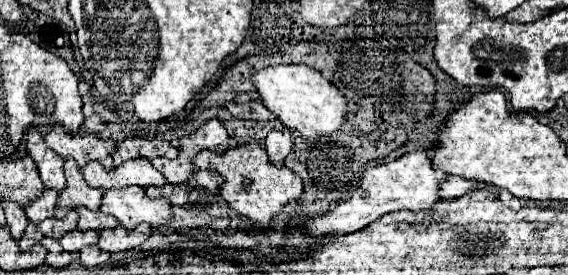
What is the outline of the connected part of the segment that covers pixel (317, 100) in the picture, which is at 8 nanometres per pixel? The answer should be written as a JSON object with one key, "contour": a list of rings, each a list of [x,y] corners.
{"contour":[[[273,65],[273,67],[259,69],[253,75],[253,85],[263,105],[285,127],[297,129],[301,137],[307,141],[333,133],[343,125],[347,99],[343,99],[343,93],[335,85],[331,85],[319,71],[307,65]]]}

